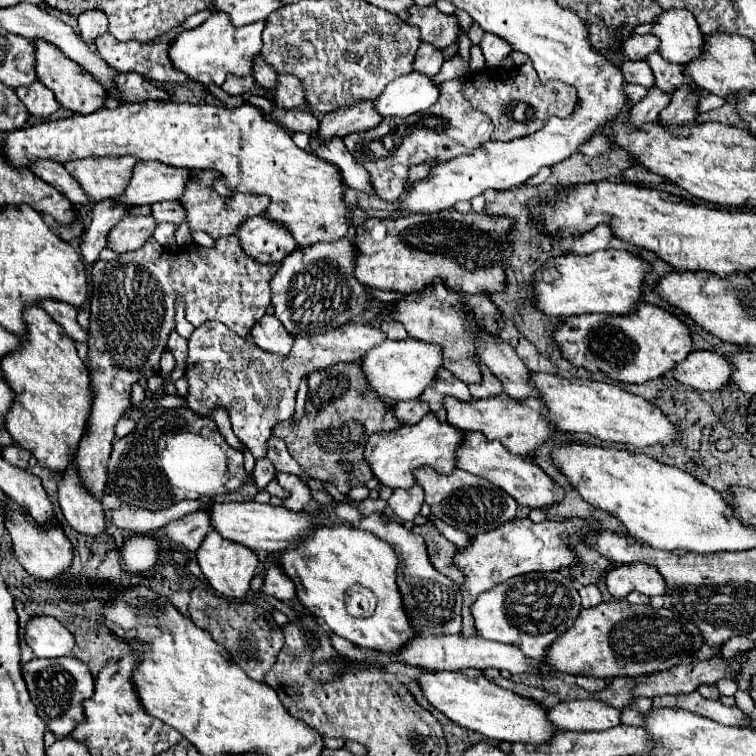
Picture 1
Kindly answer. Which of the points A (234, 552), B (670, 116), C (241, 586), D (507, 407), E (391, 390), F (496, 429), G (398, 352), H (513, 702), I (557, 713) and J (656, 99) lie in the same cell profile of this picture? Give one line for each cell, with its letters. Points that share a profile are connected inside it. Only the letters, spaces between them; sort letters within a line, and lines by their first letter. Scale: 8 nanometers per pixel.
A C
B
D F
E G
H
I
J

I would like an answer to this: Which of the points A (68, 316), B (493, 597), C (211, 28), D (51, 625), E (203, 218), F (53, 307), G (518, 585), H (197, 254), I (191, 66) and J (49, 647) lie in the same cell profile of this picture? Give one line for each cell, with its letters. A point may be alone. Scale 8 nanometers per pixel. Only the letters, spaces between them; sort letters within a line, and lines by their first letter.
A F
B G
C I
D J
E
H

